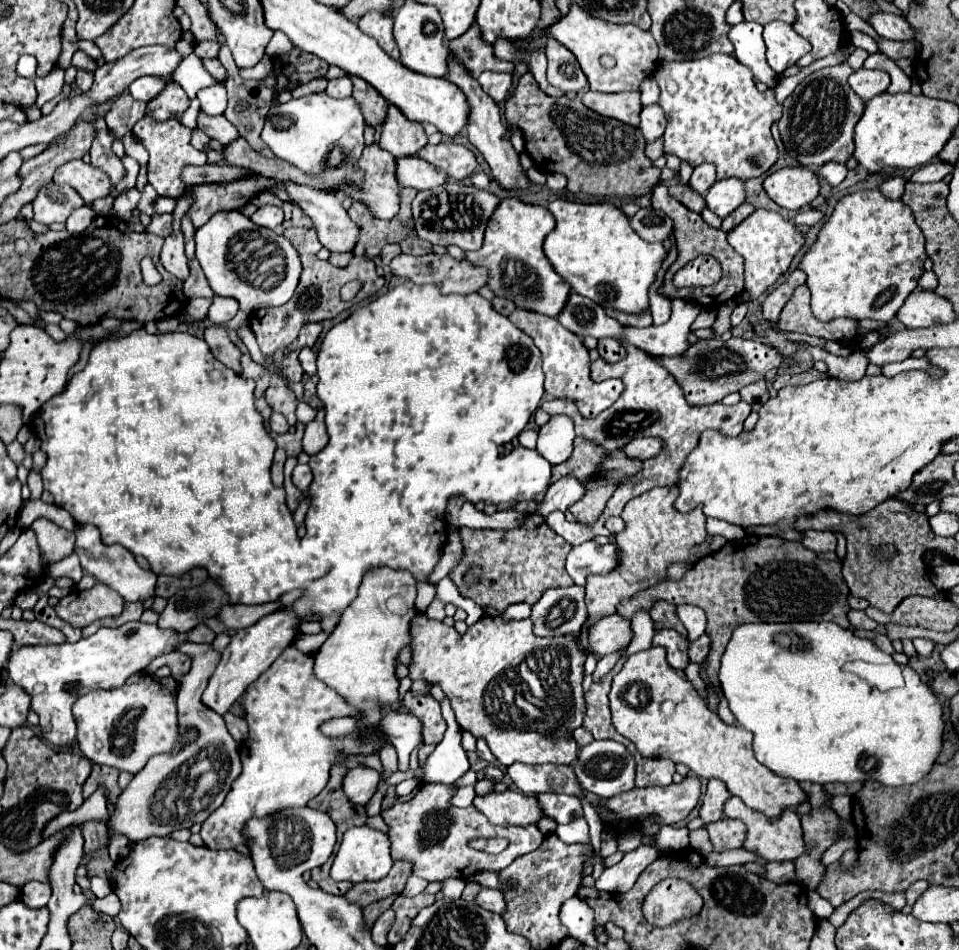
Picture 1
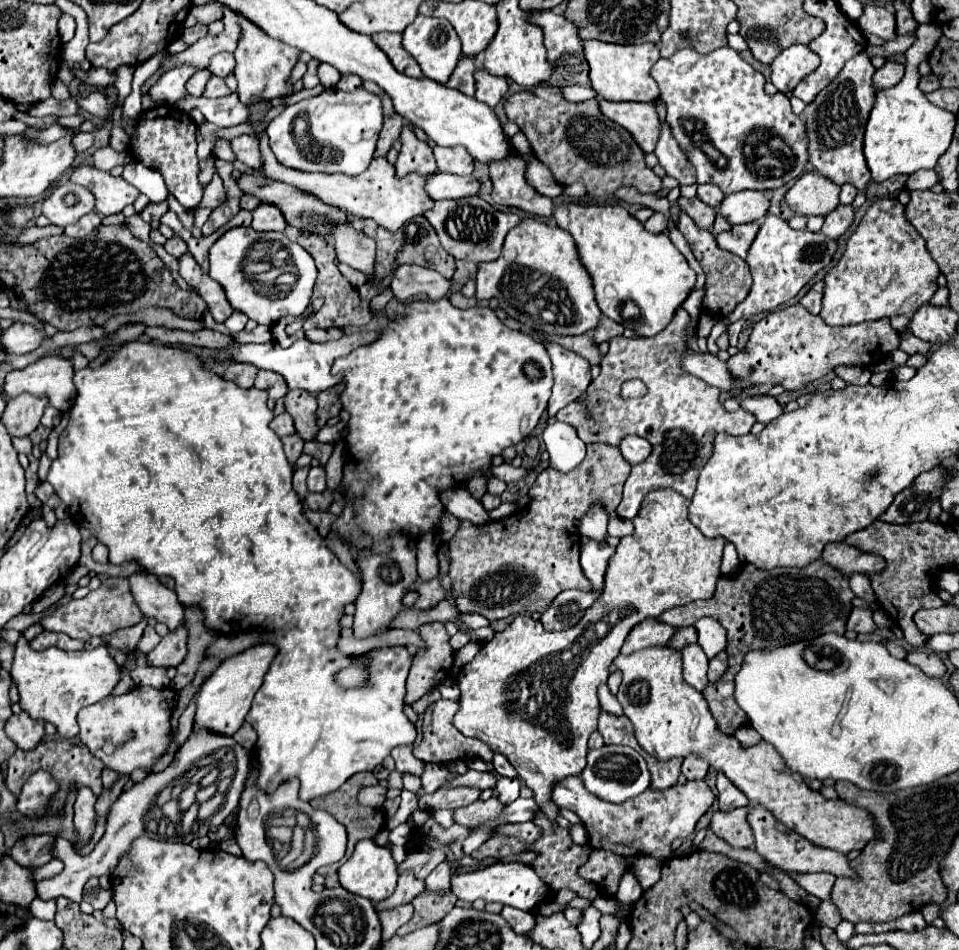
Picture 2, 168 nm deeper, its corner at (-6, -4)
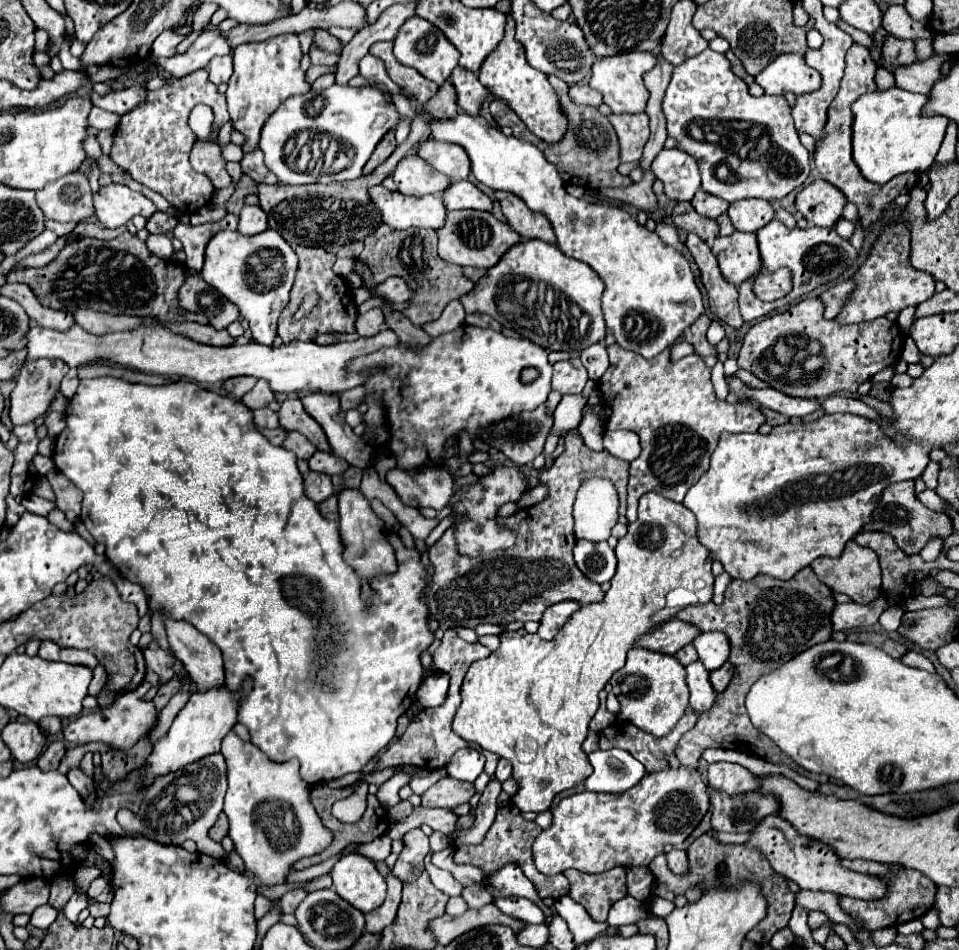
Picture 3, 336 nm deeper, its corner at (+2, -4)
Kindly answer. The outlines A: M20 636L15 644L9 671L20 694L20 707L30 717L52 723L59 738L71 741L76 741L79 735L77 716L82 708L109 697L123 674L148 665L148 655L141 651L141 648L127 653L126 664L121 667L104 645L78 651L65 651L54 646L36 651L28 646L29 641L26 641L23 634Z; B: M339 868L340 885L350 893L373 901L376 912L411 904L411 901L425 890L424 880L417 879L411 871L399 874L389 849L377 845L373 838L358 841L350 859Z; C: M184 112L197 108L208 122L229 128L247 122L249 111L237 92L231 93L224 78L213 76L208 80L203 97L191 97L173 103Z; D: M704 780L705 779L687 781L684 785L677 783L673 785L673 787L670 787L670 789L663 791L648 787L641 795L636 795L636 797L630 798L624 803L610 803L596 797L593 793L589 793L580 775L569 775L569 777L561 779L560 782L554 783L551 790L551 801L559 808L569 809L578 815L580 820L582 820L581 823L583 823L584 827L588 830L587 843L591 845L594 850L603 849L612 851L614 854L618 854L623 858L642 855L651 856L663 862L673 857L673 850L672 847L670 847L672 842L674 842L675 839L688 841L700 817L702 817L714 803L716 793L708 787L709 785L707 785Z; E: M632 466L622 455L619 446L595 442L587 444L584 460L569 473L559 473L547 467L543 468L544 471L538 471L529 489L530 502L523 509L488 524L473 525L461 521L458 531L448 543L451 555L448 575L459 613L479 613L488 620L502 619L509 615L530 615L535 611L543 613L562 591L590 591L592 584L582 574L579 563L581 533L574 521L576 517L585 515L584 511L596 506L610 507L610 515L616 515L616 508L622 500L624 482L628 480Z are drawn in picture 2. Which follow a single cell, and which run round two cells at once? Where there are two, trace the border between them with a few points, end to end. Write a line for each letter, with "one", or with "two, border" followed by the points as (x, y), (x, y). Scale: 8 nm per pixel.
A: one
B: two, border (399, 874), (393, 891), (374, 904)
C: two, border (231, 94), (217, 97), (203, 97)
D: one
E: one

